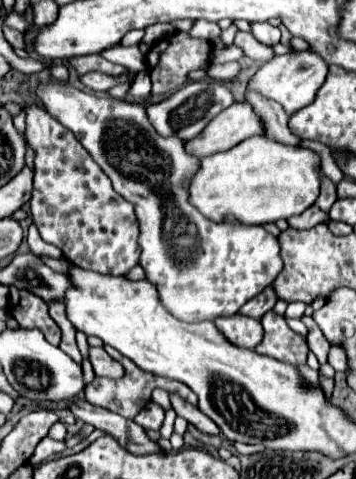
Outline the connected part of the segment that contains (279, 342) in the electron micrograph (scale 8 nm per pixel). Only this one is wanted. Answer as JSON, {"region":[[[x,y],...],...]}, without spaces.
{"region":[[[266,313],[262,317],[262,327],[264,327],[264,339],[254,351],[298,367],[304,383],[308,387],[316,387],[318,385],[318,371],[310,369],[306,363],[306,355],[308,355],[306,339],[296,335],[286,325],[286,319],[276,313]]]}

